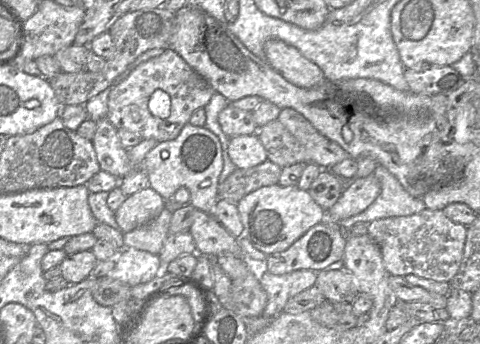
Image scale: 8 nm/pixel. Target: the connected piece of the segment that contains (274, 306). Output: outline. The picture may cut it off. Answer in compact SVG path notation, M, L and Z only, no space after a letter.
M300 269L283 275L258 270L258 280L267 294L267 304L262 316L274 319L283 312L287 301L315 285L317 272Z

